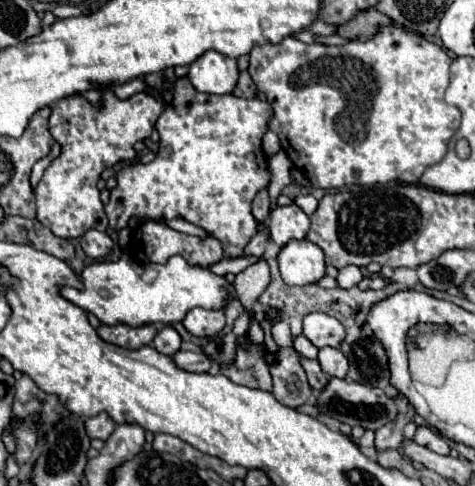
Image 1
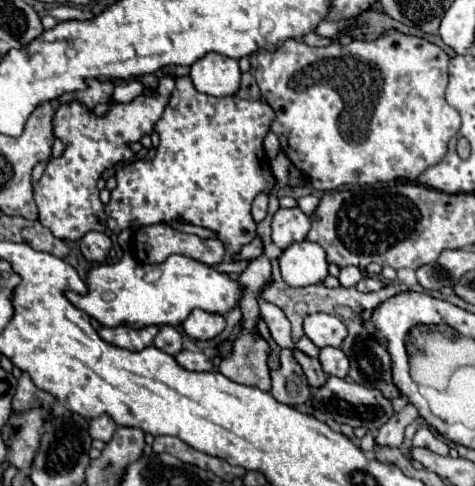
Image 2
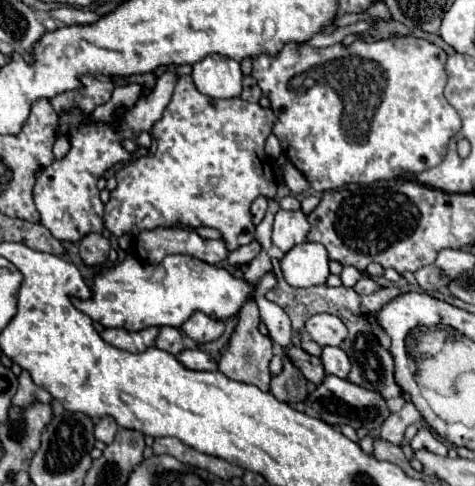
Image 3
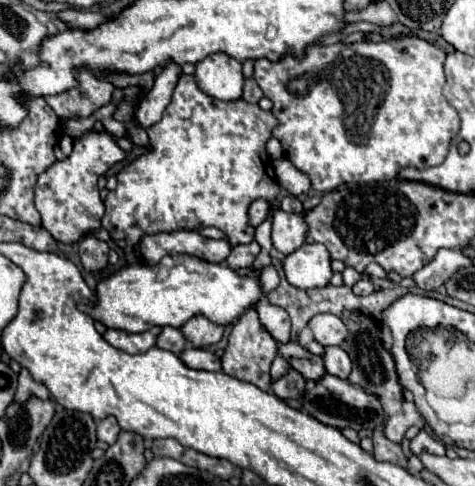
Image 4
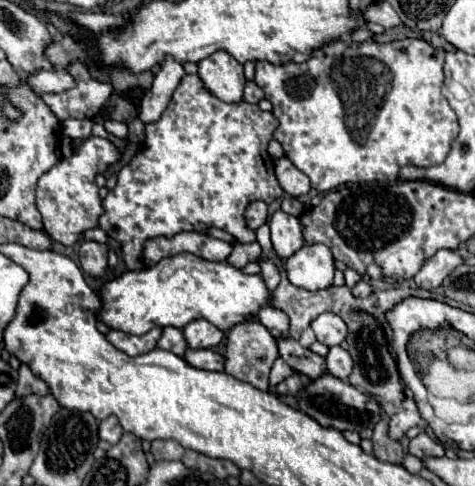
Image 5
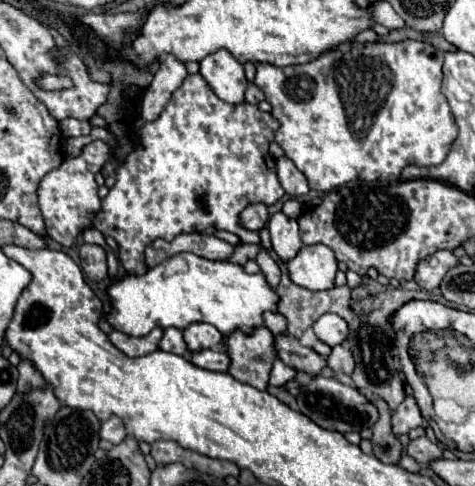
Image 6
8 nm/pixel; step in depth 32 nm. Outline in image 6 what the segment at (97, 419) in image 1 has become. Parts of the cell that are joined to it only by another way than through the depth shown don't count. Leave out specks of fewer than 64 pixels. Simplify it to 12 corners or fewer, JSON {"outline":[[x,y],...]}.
{"outline":[[118,416],[102,422],[100,438],[114,446],[126,438]]}

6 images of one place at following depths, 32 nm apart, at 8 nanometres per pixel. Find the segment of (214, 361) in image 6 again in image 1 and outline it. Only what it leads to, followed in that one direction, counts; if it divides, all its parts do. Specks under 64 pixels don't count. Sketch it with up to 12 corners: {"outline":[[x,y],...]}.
{"outline":[[180,350],[172,358],[186,372],[208,372],[206,354]]}

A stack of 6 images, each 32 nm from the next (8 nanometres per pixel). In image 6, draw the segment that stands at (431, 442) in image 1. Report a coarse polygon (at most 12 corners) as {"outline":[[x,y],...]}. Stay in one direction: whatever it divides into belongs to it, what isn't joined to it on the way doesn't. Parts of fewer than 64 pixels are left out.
{"outline":[[426,436],[412,440],[406,452],[428,466],[442,450]]}

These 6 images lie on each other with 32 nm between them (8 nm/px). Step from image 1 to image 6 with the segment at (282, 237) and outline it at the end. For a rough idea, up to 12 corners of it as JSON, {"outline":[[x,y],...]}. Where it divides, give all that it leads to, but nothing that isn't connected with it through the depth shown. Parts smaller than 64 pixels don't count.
{"outline":[[282,212],[268,220],[272,250],[284,262],[302,248],[298,222]]}

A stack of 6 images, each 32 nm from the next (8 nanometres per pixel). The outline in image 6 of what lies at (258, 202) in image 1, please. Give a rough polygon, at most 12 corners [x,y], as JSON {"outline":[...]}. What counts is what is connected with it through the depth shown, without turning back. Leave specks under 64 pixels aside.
{"outline":[[250,204],[240,214],[246,230],[258,232],[268,222],[264,204]]}

